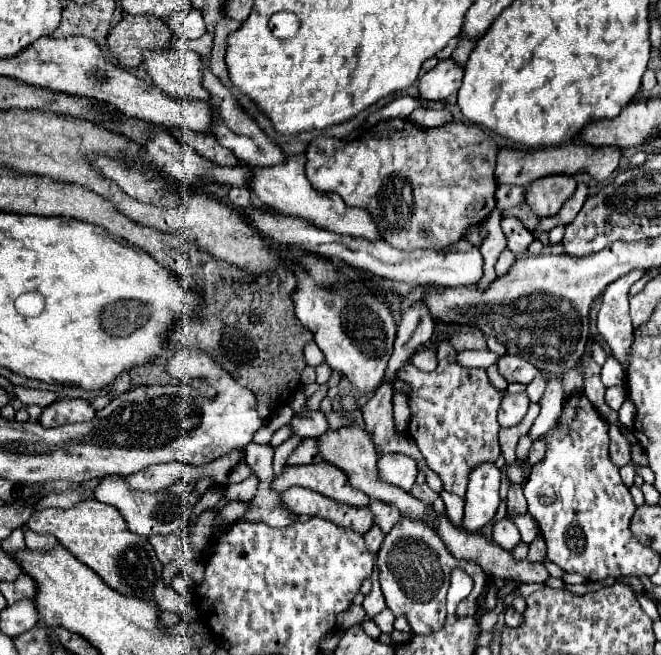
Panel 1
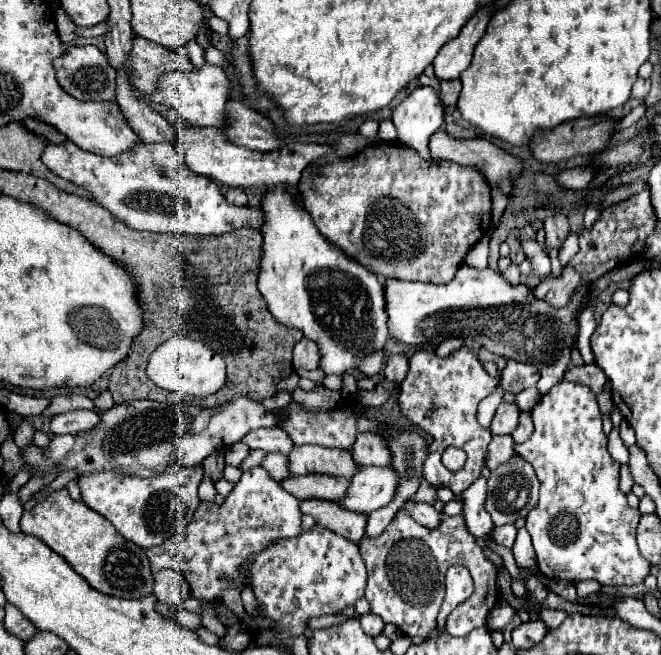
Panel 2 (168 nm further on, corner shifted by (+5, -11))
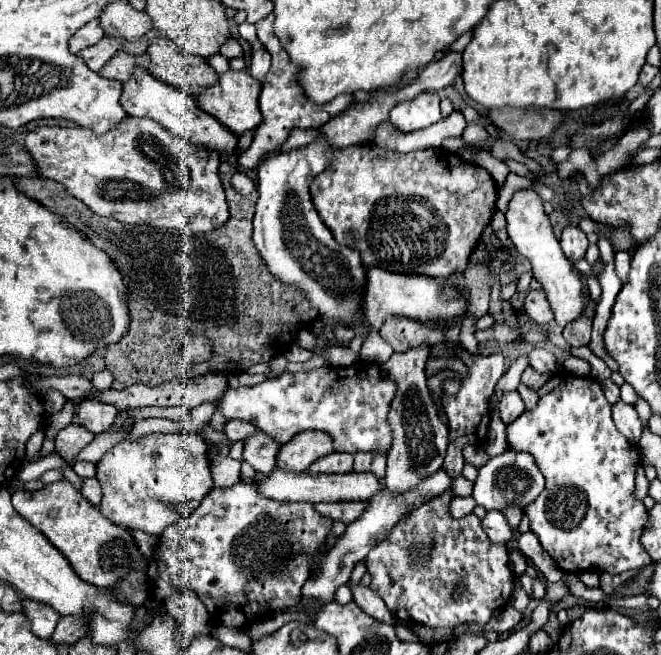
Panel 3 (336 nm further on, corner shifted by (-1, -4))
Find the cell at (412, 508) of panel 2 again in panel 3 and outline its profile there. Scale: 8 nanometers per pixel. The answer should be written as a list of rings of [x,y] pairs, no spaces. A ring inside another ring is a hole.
[[[468,496],[468,498],[454,498],[450,502],[450,514],[454,518],[462,518],[462,516],[468,516],[472,514],[472,510],[476,508],[476,502]]]

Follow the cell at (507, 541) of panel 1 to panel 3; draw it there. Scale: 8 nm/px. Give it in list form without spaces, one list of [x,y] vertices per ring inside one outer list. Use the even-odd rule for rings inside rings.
[[[506,506],[506,508],[502,510],[502,514],[506,516],[508,524],[510,524],[514,530],[518,530],[518,524],[520,524],[520,518],[522,518],[522,510],[520,510],[518,506]]]

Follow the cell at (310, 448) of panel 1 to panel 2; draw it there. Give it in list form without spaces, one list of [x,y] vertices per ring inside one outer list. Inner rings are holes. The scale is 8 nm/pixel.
[[[268,453],[266,459],[262,461],[262,467],[266,467],[266,471],[274,481],[284,481],[290,475],[288,457],[282,453]]]

